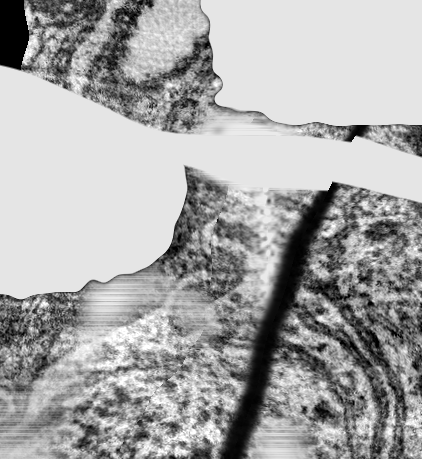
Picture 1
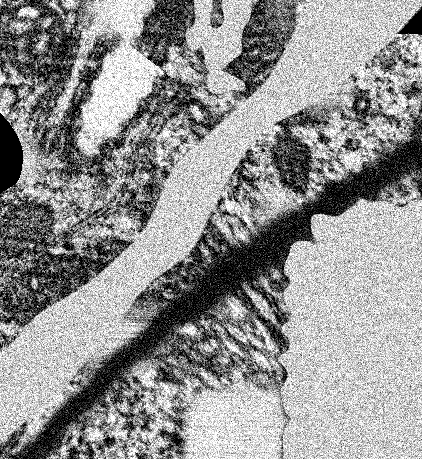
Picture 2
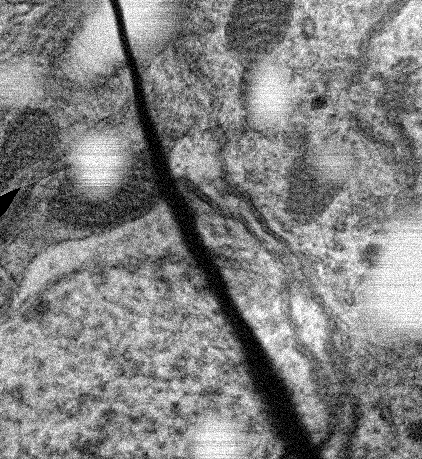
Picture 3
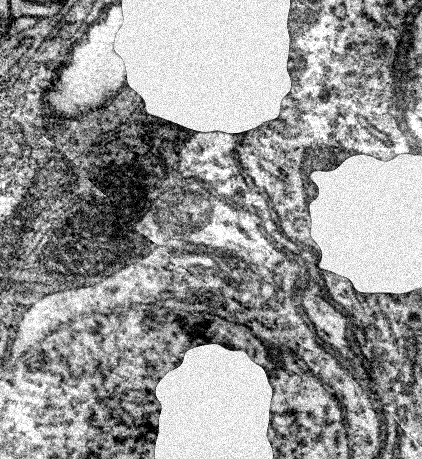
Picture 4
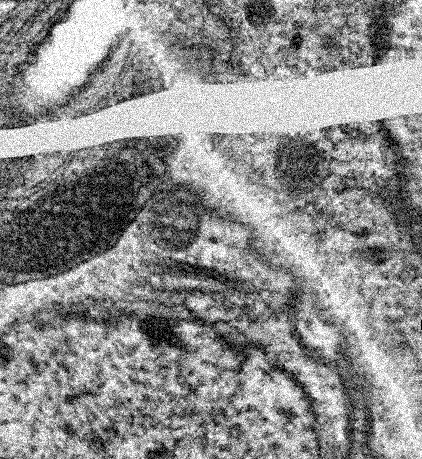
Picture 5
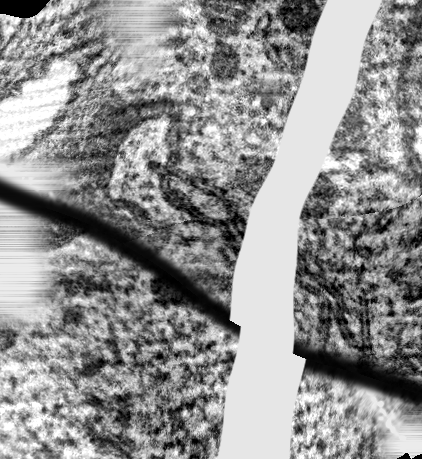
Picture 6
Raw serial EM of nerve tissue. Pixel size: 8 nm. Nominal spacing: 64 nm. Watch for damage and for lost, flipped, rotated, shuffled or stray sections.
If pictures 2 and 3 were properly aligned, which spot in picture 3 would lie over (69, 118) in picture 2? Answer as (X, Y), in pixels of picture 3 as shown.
(71, 33)

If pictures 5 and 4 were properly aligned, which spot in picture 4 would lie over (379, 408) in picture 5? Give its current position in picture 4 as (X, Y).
(388, 393)

